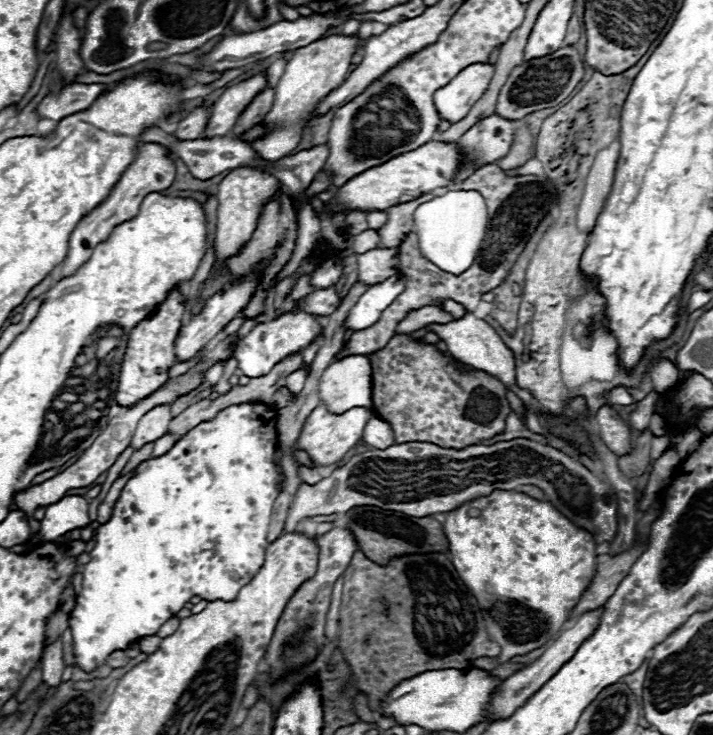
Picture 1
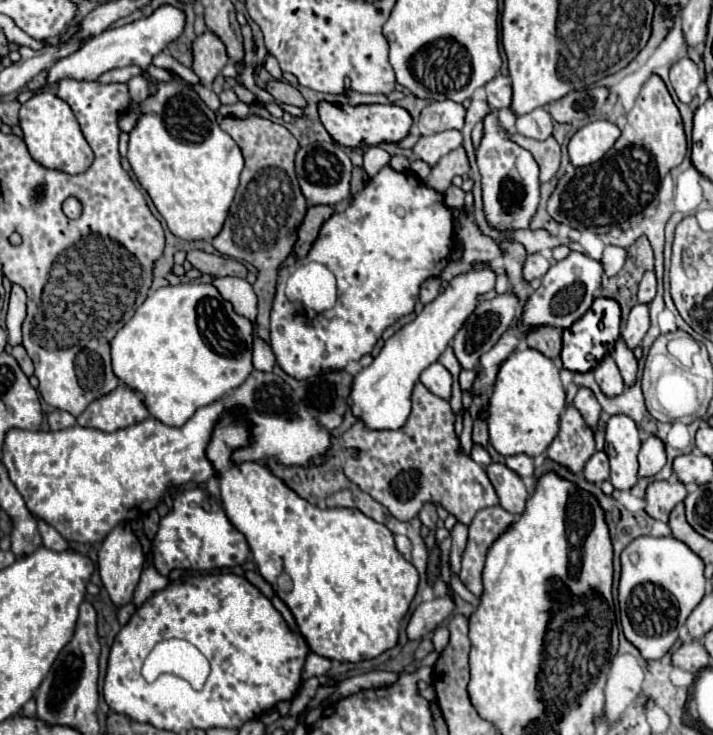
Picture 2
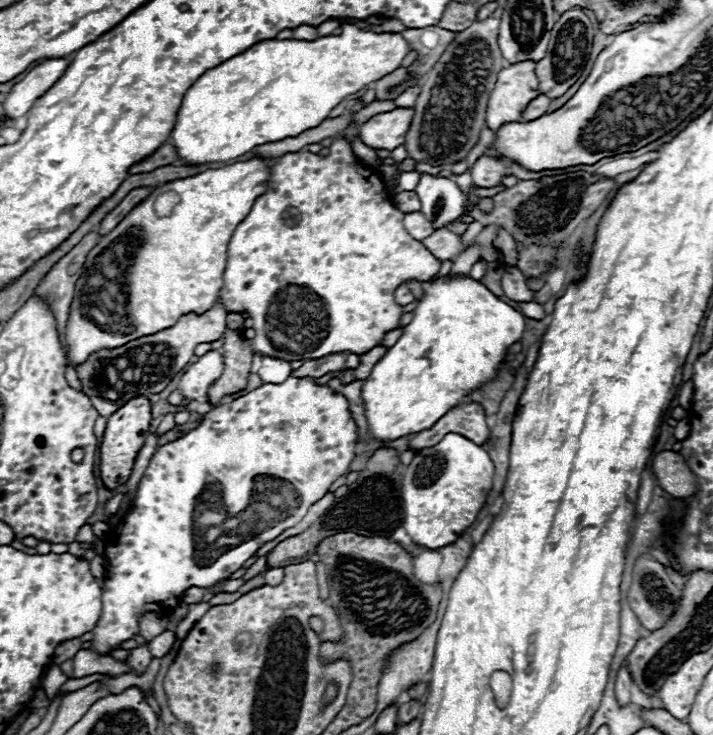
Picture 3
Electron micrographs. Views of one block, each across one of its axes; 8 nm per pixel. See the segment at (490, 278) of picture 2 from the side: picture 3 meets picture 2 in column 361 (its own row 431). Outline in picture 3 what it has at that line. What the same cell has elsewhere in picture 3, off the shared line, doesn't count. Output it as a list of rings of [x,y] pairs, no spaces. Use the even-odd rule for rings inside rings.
[[[440,278],[422,286],[426,296],[414,308],[412,322],[362,386],[368,426],[382,442],[434,426],[460,398],[496,378],[508,348],[524,334],[524,314],[498,300],[478,280]]]

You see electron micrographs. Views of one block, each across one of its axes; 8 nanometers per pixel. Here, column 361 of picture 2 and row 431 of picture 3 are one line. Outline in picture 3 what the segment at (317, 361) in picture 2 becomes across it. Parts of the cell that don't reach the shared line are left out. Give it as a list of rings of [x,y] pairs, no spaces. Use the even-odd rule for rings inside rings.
[[[286,378],[280,384],[264,384],[246,396],[240,396],[232,400],[230,404],[222,404],[208,414],[204,414],[204,420],[198,428],[188,432],[186,436],[164,444],[162,448],[156,450],[156,454],[150,458],[150,464],[140,480],[136,498],[132,508],[126,512],[124,520],[110,532],[110,536],[104,542],[106,548],[106,580],[102,586],[102,616],[98,624],[94,626],[94,648],[98,652],[108,652],[112,648],[120,648],[122,640],[132,638],[138,634],[138,620],[144,612],[162,612],[162,610],[172,610],[178,606],[182,594],[190,586],[198,588],[208,588],[216,584],[218,580],[230,576],[236,572],[242,562],[246,562],[264,542],[274,540],[278,534],[284,530],[296,526],[308,512],[308,508],[318,502],[332,482],[336,482],[340,476],[346,474],[350,462],[356,456],[356,444],[358,444],[358,426],[350,414],[350,404],[344,398],[344,394],[332,390],[328,384],[316,384],[312,378]]]

